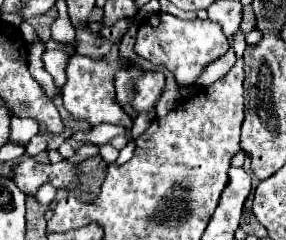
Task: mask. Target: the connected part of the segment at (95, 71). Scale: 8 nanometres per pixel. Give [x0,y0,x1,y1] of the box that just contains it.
[62,45,132,129]

